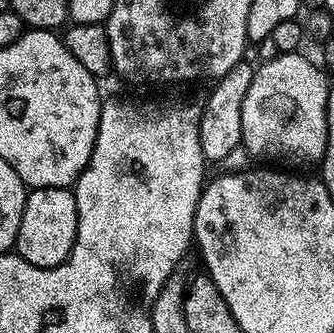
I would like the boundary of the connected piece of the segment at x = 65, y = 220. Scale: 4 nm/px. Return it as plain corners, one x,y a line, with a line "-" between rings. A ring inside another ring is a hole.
35,187
25,196
16,254
36,267
54,267
68,259
77,240
77,197
68,187

